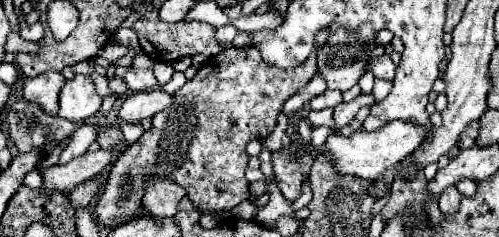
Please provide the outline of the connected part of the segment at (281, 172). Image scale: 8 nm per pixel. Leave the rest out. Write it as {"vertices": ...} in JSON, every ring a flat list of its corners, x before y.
{"vertices":[[297,142,273,154,273,172,285,200,293,202,301,196,301,182,309,176,311,164,307,148]]}

